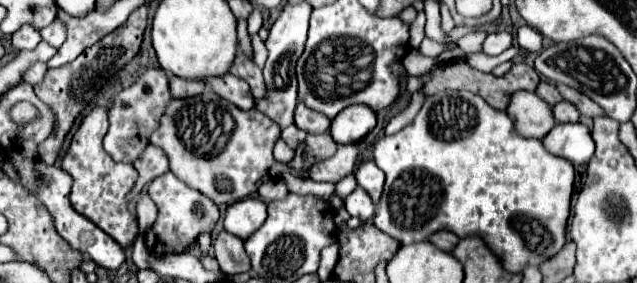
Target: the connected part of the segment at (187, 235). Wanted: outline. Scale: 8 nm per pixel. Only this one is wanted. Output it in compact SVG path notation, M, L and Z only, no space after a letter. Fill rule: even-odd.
M167 171L165 175L157 177L149 185L149 197L159 207L159 217L153 223L153 227L145 235L147 249L153 251L153 255L165 255L165 253L181 253L187 245L191 245L201 231L211 231L219 219L219 209L209 201L203 193L189 189L177 175Z

